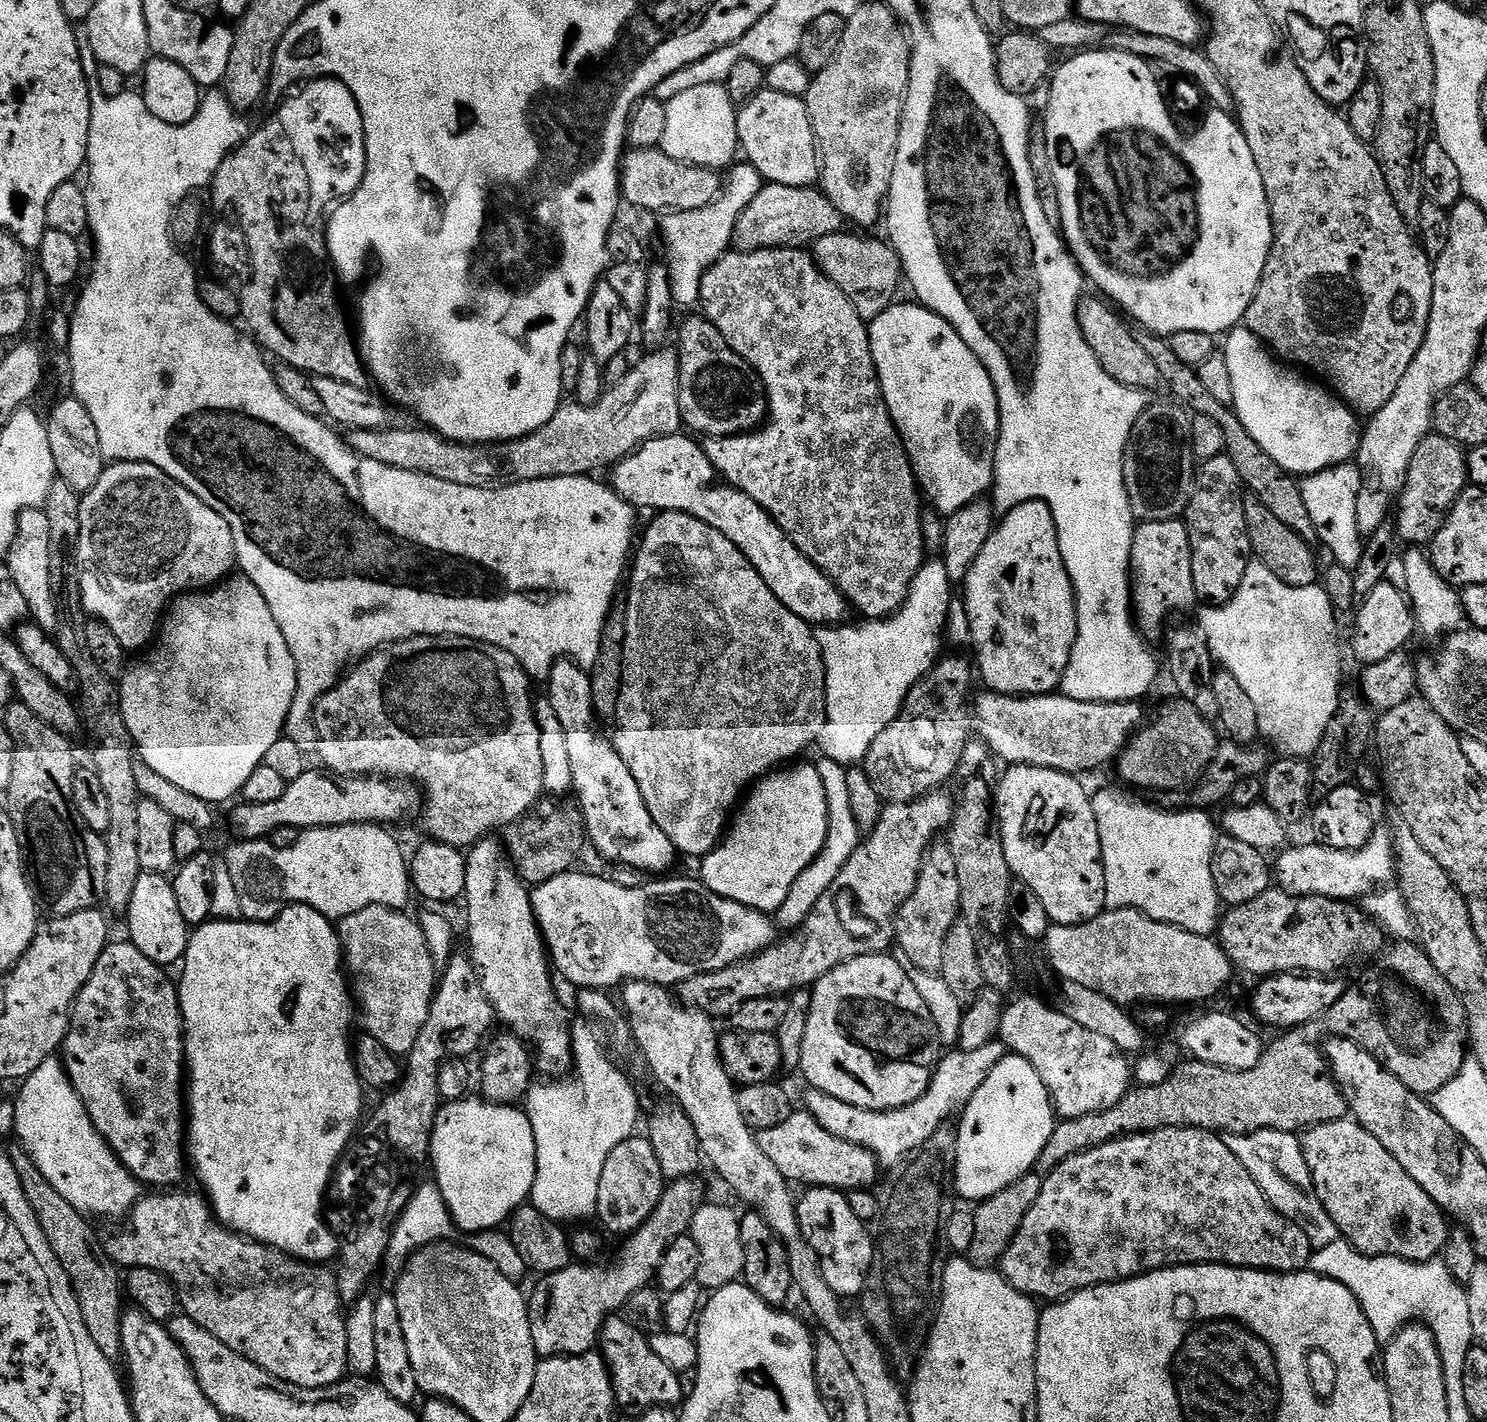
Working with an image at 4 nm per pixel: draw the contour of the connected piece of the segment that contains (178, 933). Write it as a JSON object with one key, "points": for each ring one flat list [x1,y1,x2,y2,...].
{"points":[[141,872,134,885,134,894,130,894,130,906,126,913,128,919,127,939,150,962,161,966,179,965,188,949,190,926,178,910,178,901,174,899,172,881,168,876,159,876,153,872]]}

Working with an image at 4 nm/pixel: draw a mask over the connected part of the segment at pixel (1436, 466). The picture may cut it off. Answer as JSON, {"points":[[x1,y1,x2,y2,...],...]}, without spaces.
{"points":[[1429,434,1422,446,1418,446,1416,458,1404,483,1404,490,1398,497,1398,507,1394,512,1397,537,1403,543,1405,540,1405,545,1408,546,1431,545,1438,530,1442,530,1448,511,1469,484,1465,449,1445,436]]}

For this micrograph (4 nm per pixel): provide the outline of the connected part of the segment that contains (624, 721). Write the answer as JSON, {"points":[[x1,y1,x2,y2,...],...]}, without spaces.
{"points":[[661,512,651,518,652,525,645,530,644,541,641,544,639,541,635,549,630,579,626,584,628,600,626,599,624,673,618,693,618,706,614,713,614,720,617,720,616,733,611,733,610,739,618,754,622,754,622,762,630,766,630,774,634,774,638,790,642,790,642,798,646,798,646,810,650,810,650,818,658,822,658,830,662,830,662,834,666,834,666,838,674,842,677,853,684,855,685,852,688,856,703,858,714,851,725,835,730,817,737,811,745,789,755,785,757,780,763,780,769,772,777,771,781,766,803,757,800,755,811,744,813,747,819,741,826,710,824,659,813,625,798,618,798,614,786,610,786,606,782,606,782,602,774,598,774,590,770,590,770,586,762,582,762,574,758,574,755,566,744,557,742,550,738,550,738,546,734,546,734,542,730,542,730,538,718,534,714,526,706,526,706,522,690,514]]}

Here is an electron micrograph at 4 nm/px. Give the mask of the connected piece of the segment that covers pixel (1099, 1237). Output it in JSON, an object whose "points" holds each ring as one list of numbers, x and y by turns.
{"points":[[1159,1128,1157,1132,1123,1136,1121,1140,1111,1140,1102,1146,1086,1150,1062,1162,1049,1176,1044,1177,1042,1194,1038,1194,1038,1202,1034,1202,1026,1218,1022,1218,1022,1226,1004,1252,998,1271,1008,1279,1010,1286,1014,1286,1014,1290,1040,1302,1055,1302,1084,1288,1113,1284,1116,1280,1129,1280,1144,1272,1156,1272,1160,1268,1179,1268,1181,1264,1225,1264,1231,1268,1257,1268,1259,1272,1303,1272,1308,1268,1308,1260,1313,1251,1303,1230,1294,1222,1284,1219,1282,1214,1278,1214,1278,1210,1274,1210,1274,1206,1270,1206,1258,1182,1250,1178,1250,1170,1246,1170,1246,1166,1242,1166,1242,1162,1238,1162,1238,1158,1230,1154,1226,1142,1217,1133,1201,1128]]}

